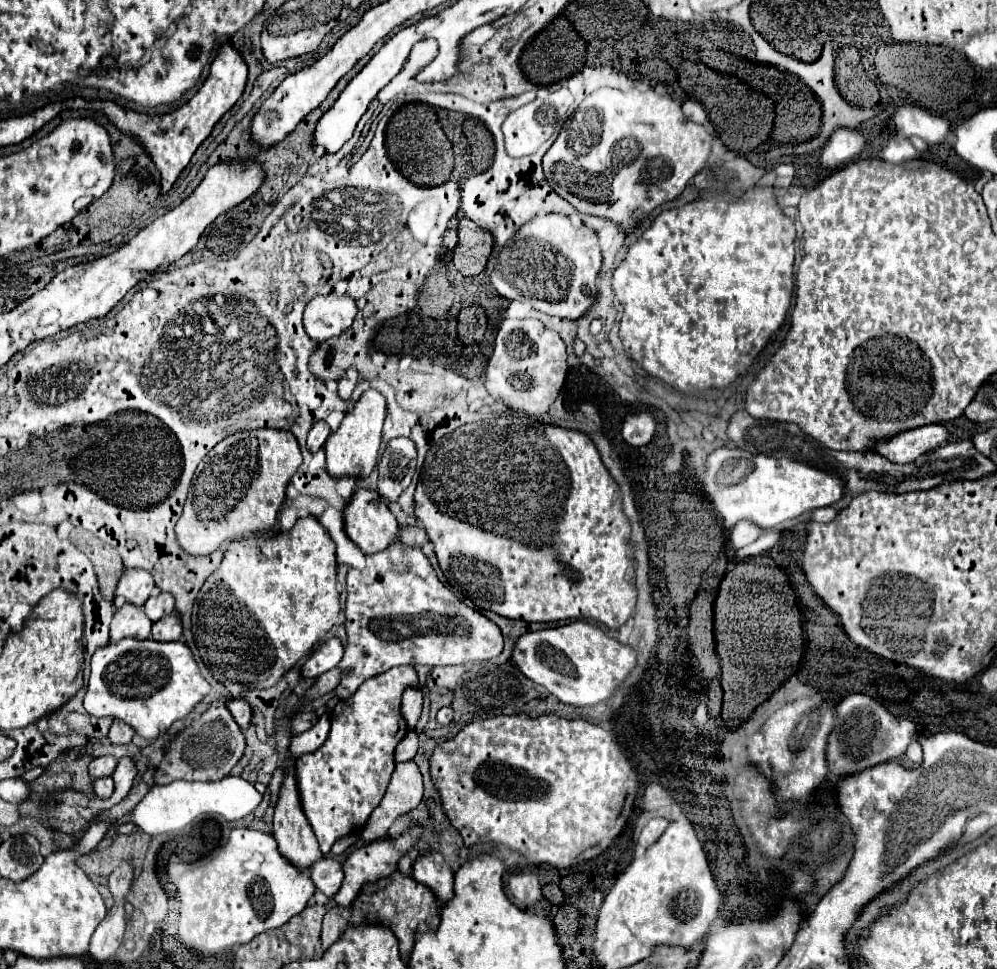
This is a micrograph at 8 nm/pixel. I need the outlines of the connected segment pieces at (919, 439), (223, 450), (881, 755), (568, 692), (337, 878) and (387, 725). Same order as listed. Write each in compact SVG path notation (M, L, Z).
M925 425L911 431L903 431L885 443L879 443L877 453L887 457L891 463L909 463L923 453L935 451L947 441L949 431L945 425Z
M259 429L225 437L195 471L185 509L175 527L181 549L193 557L205 557L225 541L249 539L273 529L285 503L285 489L301 463L303 457L291 431Z
M851 693L837 705L837 727L833 729L827 745L827 781L833 785L833 789L837 789L839 775L897 759L907 751L913 739L917 739L917 725L913 721L891 715L883 705L865 693Z
M575 621L563 627L529 631L519 637L513 663L525 677L543 685L551 695L569 705L597 705L615 695L621 683L637 667L637 653L633 647L607 637L597 625Z
M321 859L311 867L311 879L317 891L327 897L333 897L343 883L343 869L333 859Z
M393 667L365 681L353 697L339 701L331 711L327 741L317 751L295 761L301 805L323 855L329 853L337 839L359 831L383 799L395 769L395 747L407 733L407 723L401 715L401 695L409 685L419 685L413 667Z

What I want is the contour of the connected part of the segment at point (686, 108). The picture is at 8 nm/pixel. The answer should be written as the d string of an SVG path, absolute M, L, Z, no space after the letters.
M685 101L683 103L683 113L685 113L687 119L691 119L695 123L705 123L707 121L707 115L703 111L703 106L695 103L695 101Z

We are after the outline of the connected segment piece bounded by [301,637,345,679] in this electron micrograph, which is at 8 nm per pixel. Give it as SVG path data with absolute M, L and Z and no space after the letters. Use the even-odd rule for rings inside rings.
M331 637L327 643L323 643L313 655L311 659L303 665L301 673L303 677L311 677L311 679L317 679L319 675L327 673L329 669L337 667L337 663L341 661L341 655L343 655L343 643L339 637Z

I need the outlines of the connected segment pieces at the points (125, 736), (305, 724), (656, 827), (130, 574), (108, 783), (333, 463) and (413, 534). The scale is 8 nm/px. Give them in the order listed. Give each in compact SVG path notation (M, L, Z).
M115 719L107 737L109 737L109 741L113 745L121 745L121 743L131 743L133 735L135 735L135 731L129 725L125 725L125 723L121 723L121 721Z
M299 711L291 717L291 733L293 735L299 735L303 731L307 731L313 723L317 721L317 715L311 711L311 713L305 713L305 711Z
M651 819L651 821L645 825L645 829L641 831L639 843L641 843L643 847L649 847L649 845L667 829L667 825L669 825L667 819Z
M127 569L117 585L117 595L123 595L127 599L127 603L141 607L149 599L153 587L155 587L155 581L147 571Z
M103 777L103 779L95 779L93 781L93 789L95 789L95 795L99 799L107 799L113 793L115 785L113 785L113 779L111 777Z
M365 391L361 395L359 403L351 413L345 415L339 429L331 433L331 437L325 443L327 453L327 473L335 479L341 477L369 477L371 471L377 465L379 459L379 443L381 443L381 427L383 419L387 415L387 403L385 397L379 391Z
M407 527L407 529L401 529L401 535L399 535L401 543L405 543L407 547L417 547L421 549L429 539L427 539L427 533L419 527Z

